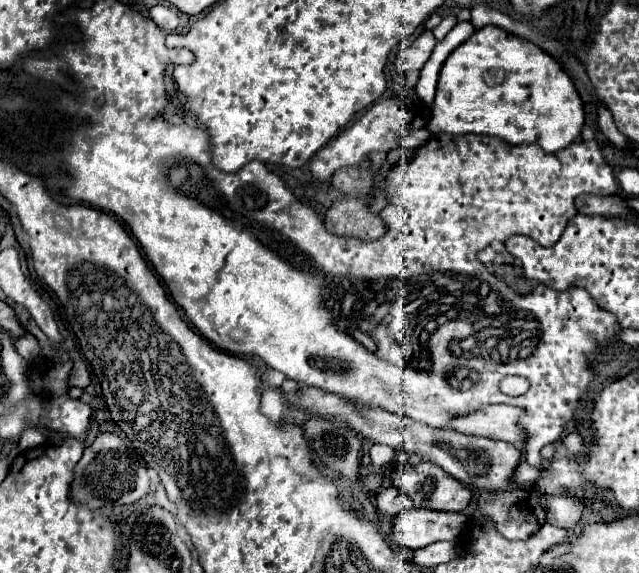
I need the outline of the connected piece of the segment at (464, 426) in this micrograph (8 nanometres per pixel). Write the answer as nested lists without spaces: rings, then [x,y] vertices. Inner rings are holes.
[[[507,404],[483,406],[471,414],[455,416],[451,420],[451,428],[463,434],[497,438],[497,440],[505,440],[511,444],[521,444],[525,440],[525,434],[517,426],[519,414],[521,414],[519,408],[507,406]]]

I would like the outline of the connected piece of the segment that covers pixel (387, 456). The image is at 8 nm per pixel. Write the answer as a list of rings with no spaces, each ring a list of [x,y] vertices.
[[[373,444],[371,450],[369,450],[369,456],[371,456],[373,466],[385,466],[385,464],[393,462],[395,452],[389,446],[385,446],[385,444]]]

